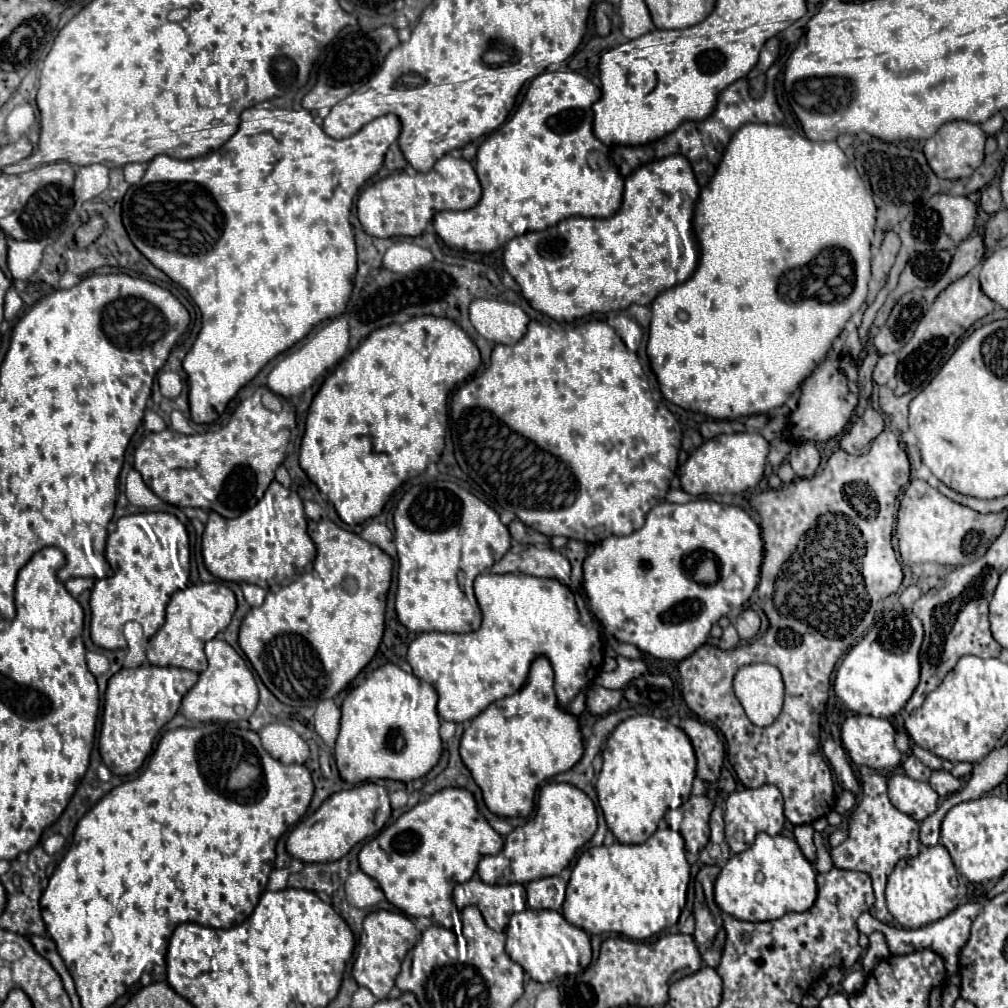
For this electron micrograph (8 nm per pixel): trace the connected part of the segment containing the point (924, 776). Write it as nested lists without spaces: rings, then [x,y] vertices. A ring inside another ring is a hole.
[[[909,755],[907,761],[903,763],[903,769],[905,773],[911,777],[911,779],[917,779],[917,781],[927,781],[931,777],[931,769],[925,767],[917,757]]]

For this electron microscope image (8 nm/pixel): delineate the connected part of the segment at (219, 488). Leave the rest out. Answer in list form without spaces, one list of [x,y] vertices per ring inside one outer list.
[[[257,389],[239,403],[231,423],[218,431],[181,435],[165,429],[161,433],[149,433],[135,451],[135,469],[151,491],[171,505],[201,507],[223,517],[239,517],[255,507],[273,481],[275,469],[283,463],[291,429],[281,425],[291,427],[291,421],[293,411],[289,405],[285,405],[281,413],[267,411],[261,403],[261,391]]]

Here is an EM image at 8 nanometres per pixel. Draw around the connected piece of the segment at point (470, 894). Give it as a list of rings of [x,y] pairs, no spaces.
[[[473,877],[471,881],[456,884],[453,901],[459,910],[468,905],[477,905],[485,923],[493,931],[505,931],[507,921],[514,913],[526,909],[526,891],[521,884],[487,885]]]

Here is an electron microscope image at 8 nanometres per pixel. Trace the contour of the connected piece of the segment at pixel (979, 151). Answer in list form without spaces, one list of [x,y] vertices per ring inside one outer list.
[[[951,121],[945,123],[923,147],[923,153],[927,157],[927,163],[935,171],[939,179],[959,179],[959,177],[969,177],[981,163],[983,163],[983,147],[985,147],[987,135],[977,123],[969,121]]]

